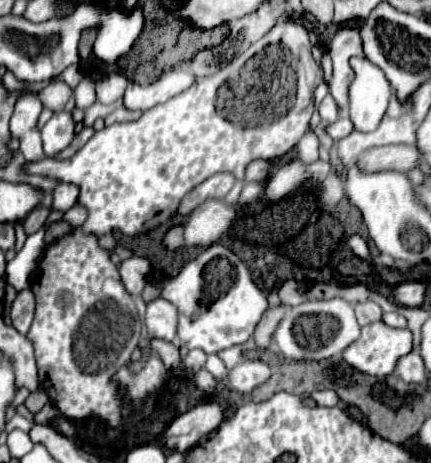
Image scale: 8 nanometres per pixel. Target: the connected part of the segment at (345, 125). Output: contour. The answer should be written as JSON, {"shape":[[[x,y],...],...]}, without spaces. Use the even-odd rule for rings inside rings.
{"shape":[[[340,117],[338,121],[328,123],[328,125],[324,127],[326,135],[330,135],[334,141],[338,141],[338,139],[346,137],[348,133],[352,133],[352,129],[354,129],[354,125],[352,125],[352,121],[350,121],[348,117]]]}

